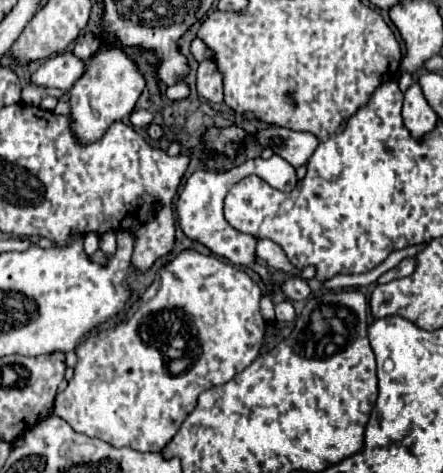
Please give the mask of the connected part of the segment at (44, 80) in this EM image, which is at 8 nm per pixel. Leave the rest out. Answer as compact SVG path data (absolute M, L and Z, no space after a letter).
M65 52L55 56L55 62L51 58L39 66L39 70L31 76L31 84L35 86L45 86L45 88L59 88L59 90L69 90L75 80L83 74L85 62L77 60L73 52Z

